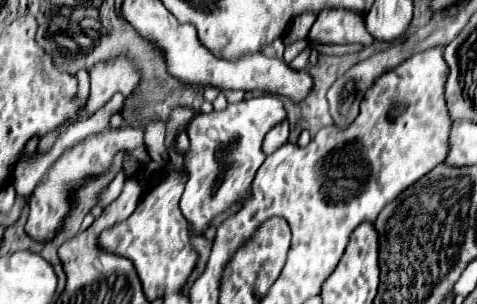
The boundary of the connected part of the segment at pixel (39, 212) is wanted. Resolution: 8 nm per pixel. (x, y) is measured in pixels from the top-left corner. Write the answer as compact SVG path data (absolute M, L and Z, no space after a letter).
M122 127L122 129L110 129L98 135L90 135L84 141L76 143L74 147L70 147L46 173L46 177L38 183L38 187L32 193L30 199L30 217L26 223L26 233L38 241L42 239L52 239L60 227L62 227L62 219L68 213L70 205L68 205L68 195L78 189L84 179L88 175L94 173L102 173L116 151L128 151L128 149L136 149L136 147L144 147L144 129L142 127Z

